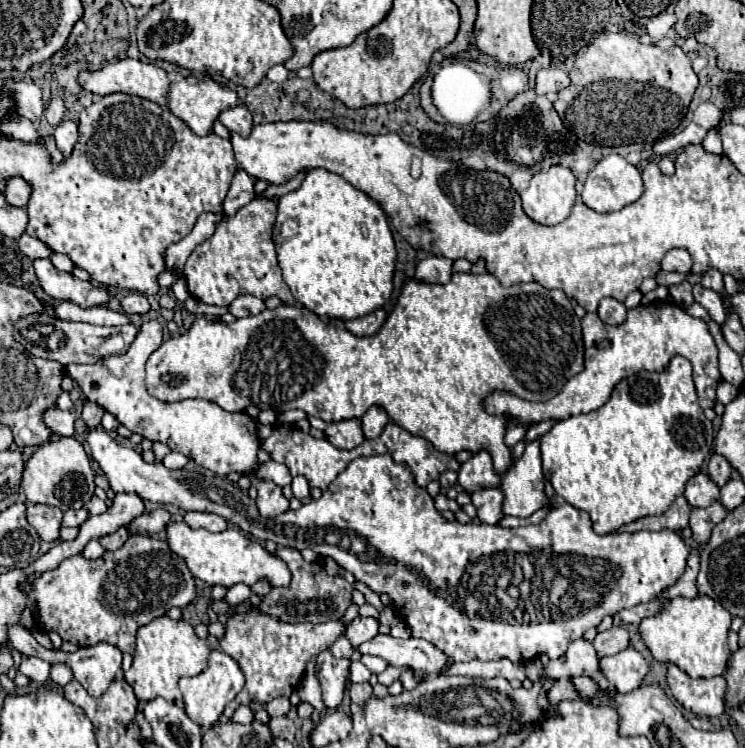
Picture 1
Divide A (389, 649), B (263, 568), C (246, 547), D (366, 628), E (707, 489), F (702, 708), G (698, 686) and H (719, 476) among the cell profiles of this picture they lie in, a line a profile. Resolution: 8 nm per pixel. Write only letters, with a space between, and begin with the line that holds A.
A
B C
D
E
F G
H

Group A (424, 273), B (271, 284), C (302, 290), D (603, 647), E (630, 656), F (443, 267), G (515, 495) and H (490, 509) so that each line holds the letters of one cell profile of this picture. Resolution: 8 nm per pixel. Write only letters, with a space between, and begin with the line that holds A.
A F
B
C
D
E
G
H

